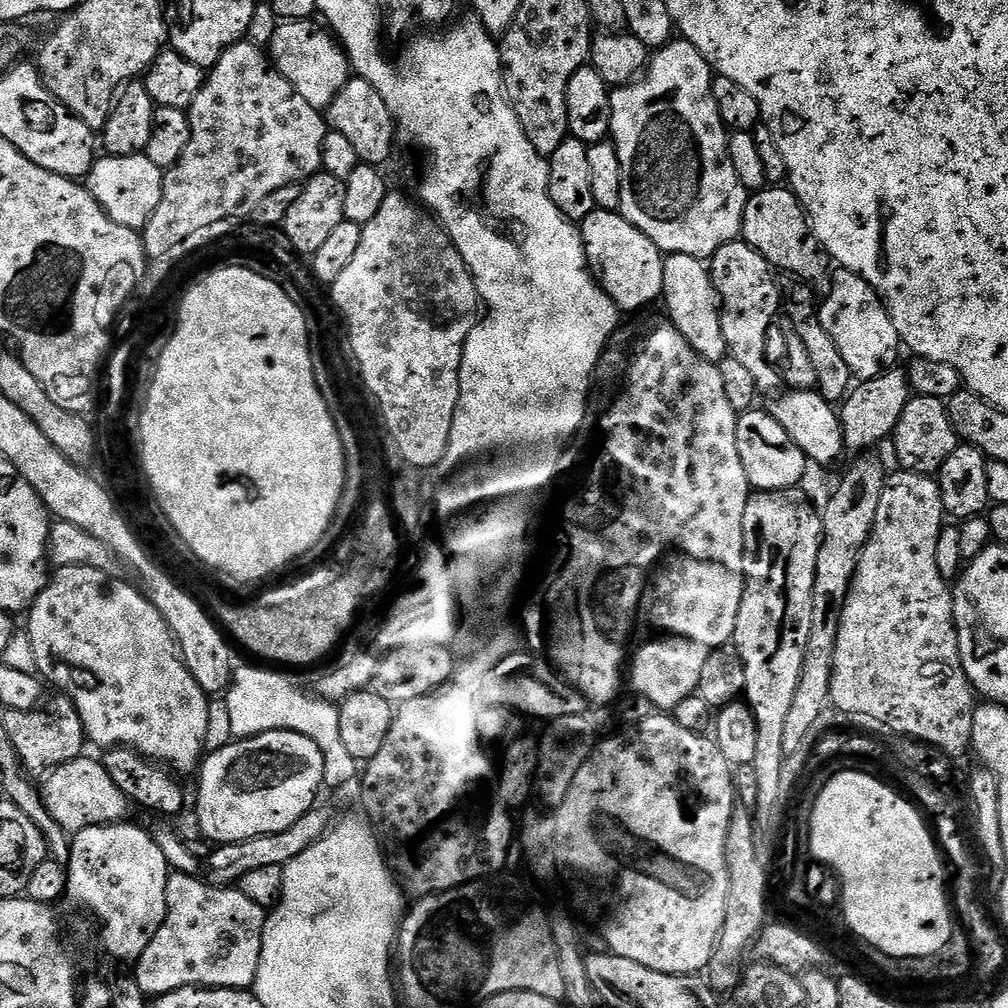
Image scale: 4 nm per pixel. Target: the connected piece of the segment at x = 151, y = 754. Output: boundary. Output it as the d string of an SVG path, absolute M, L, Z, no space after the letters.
M66 566L65 568L56 568L51 573L47 586L40 591L38 598L26 613L26 619L28 619L26 631L30 638L30 643L34 646L36 672L49 685L52 683L56 687L53 689L57 693L67 696L69 700L74 702L74 706L82 718L85 737L91 743L93 740L100 747L100 750L107 750L117 746L133 748L135 752L140 752L148 759L167 766L173 773L179 774L181 777L188 776L191 772L193 775L199 769L202 757L206 752L204 739L208 736L209 693L204 692L202 686L198 686L198 682L194 682L194 674L190 674L190 670L184 665L184 658L181 649L178 647L178 641L172 635L172 631L169 630L168 623L164 621L162 614L148 601L147 596L144 595L139 587L131 588L126 581L115 580L116 578L115 575L90 566Z

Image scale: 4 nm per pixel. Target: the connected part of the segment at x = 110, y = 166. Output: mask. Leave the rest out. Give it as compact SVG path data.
M101 155L92 165L86 177L89 194L102 206L104 213L118 226L144 229L150 222L154 210L158 210L158 202L162 202L165 169L154 166L150 158L139 156Z

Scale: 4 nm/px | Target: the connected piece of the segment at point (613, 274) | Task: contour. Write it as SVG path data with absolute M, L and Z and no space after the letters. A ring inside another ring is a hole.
M594 211L582 221L579 230L592 275L621 313L636 312L655 300L657 303L663 297L664 256L660 248L654 246L654 242L646 238L646 234L635 228L625 216L620 215L619 211Z

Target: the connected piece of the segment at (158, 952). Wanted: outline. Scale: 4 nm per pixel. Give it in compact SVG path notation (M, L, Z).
M172 872L166 882L166 918L162 922L162 926L158 930L158 934L154 934L154 938L150 942L150 946L146 946L146 950L140 955L139 960L135 961L134 978L138 982L138 986L144 991L144 995L149 998L155 998L162 994L170 994L179 988L243 988L251 989L256 982L258 974L258 962L262 958L262 934L264 933L264 921L266 919L266 909L258 906L258 902L250 902L250 898L246 898L246 894L242 894L239 887L236 886L213 886L203 879L195 880L195 875L187 872Z

